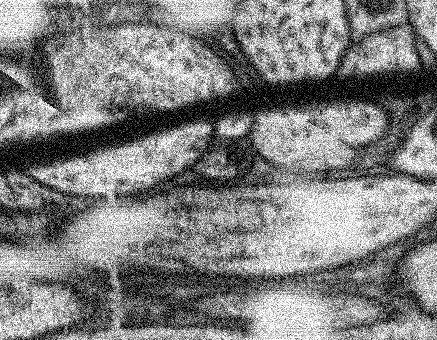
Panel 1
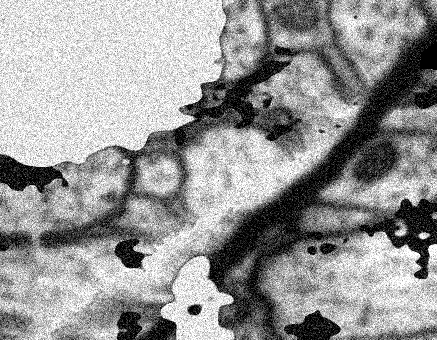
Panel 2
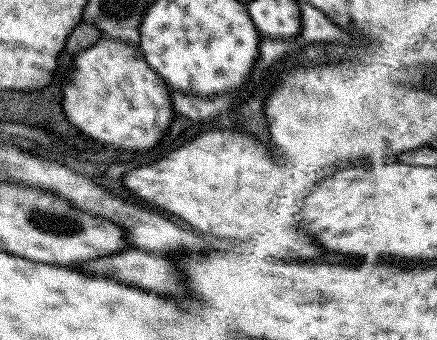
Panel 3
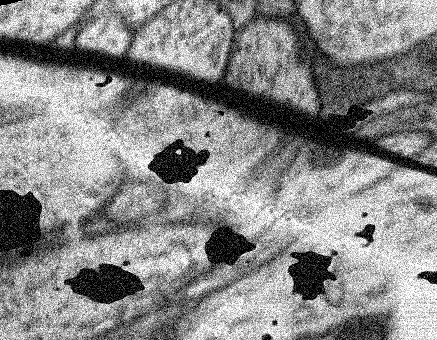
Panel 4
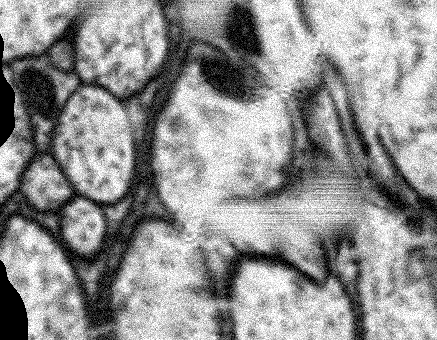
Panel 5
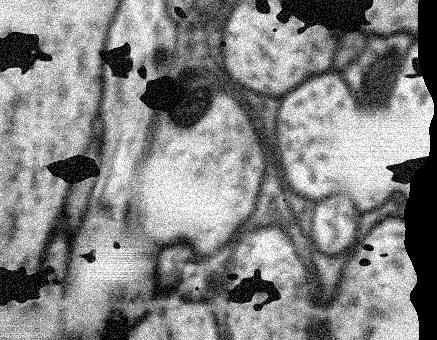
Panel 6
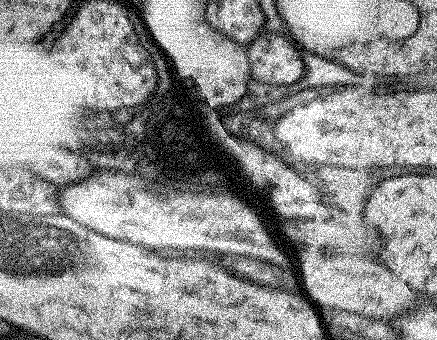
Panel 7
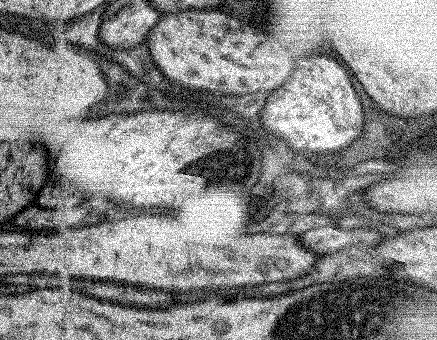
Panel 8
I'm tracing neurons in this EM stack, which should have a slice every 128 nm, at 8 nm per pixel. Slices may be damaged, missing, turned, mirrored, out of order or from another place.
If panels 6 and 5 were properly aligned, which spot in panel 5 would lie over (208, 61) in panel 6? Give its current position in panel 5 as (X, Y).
(189, 45)

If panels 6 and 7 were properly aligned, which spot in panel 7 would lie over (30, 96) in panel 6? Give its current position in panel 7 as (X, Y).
(145, 311)

